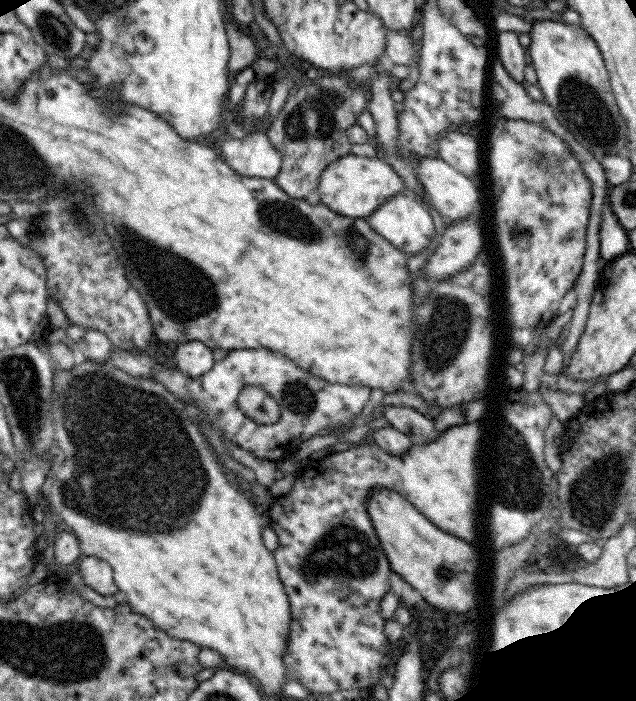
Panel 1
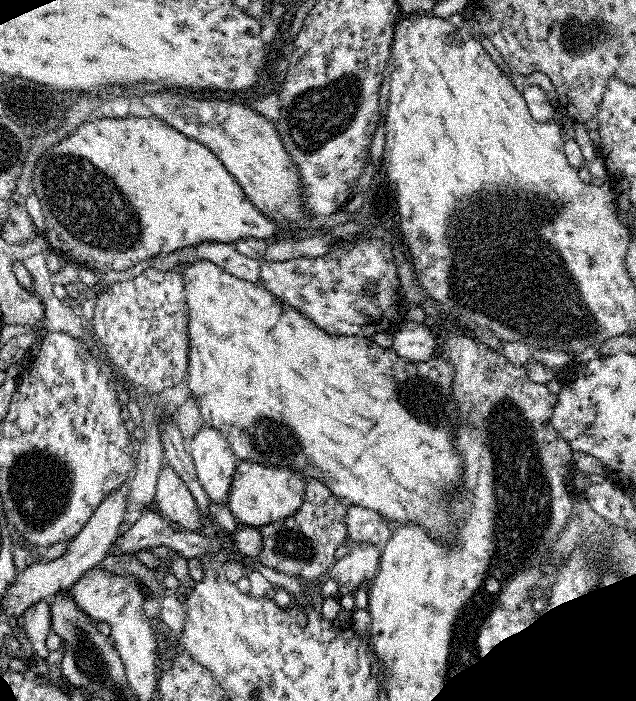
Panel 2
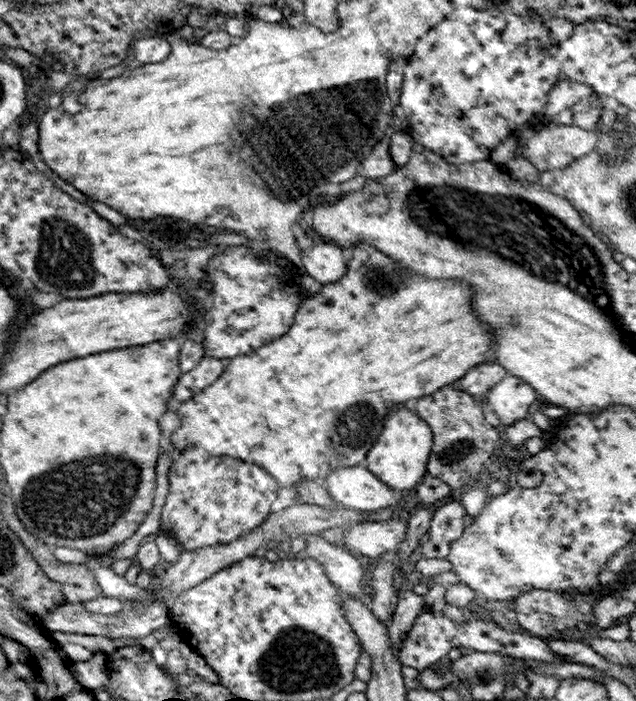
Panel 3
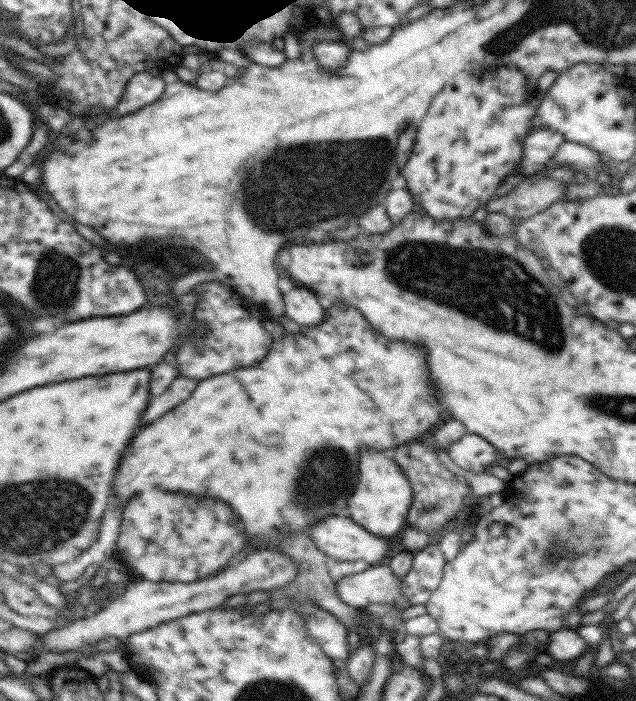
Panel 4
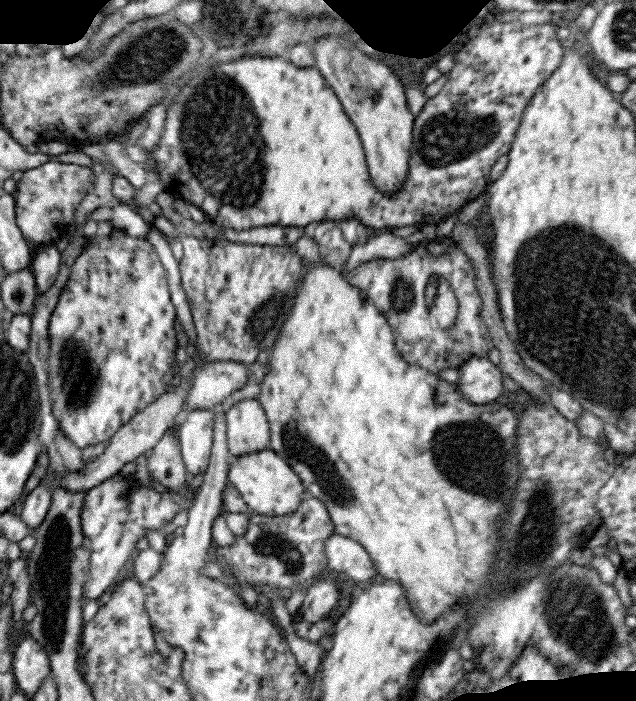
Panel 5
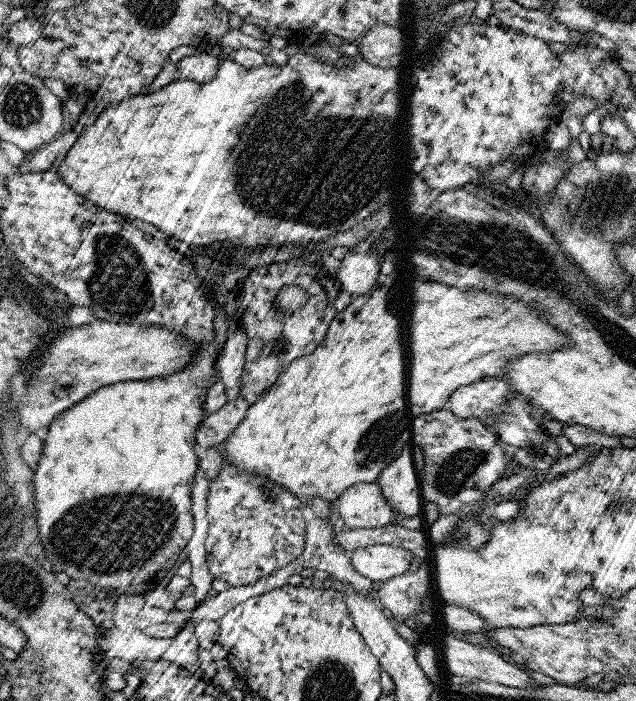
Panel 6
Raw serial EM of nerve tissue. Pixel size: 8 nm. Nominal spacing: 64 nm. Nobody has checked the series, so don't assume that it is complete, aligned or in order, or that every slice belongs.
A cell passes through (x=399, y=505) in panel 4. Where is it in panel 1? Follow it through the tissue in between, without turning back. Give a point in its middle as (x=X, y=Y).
(x=354, y=186)

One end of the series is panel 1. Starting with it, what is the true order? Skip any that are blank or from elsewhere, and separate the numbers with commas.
1, 5, 6, 2, 3, 4

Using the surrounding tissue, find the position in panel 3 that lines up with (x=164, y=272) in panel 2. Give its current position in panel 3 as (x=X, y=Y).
(x=176, y=454)

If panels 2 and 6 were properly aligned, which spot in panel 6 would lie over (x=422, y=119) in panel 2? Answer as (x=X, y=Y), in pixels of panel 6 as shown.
(x=169, y=193)

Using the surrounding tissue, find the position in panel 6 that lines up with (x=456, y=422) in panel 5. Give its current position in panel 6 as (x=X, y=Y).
(x=385, y=295)

